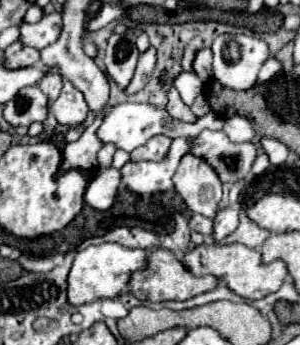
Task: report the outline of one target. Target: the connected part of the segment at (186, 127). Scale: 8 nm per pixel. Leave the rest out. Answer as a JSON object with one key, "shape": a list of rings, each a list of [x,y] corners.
{"shape":[[[121,103],[121,105],[115,105],[111,107],[105,117],[103,117],[103,123],[101,127],[97,129],[97,137],[101,139],[101,143],[113,143],[117,149],[123,149],[123,151],[133,151],[135,147],[139,145],[145,145],[153,135],[167,135],[167,137],[195,137],[199,135],[203,129],[223,129],[223,123],[225,119],[219,117],[217,113],[207,113],[205,117],[201,117],[197,123],[181,123],[181,121],[173,121],[169,117],[169,113],[165,109],[157,109],[153,105],[147,105],[147,103]]]}

